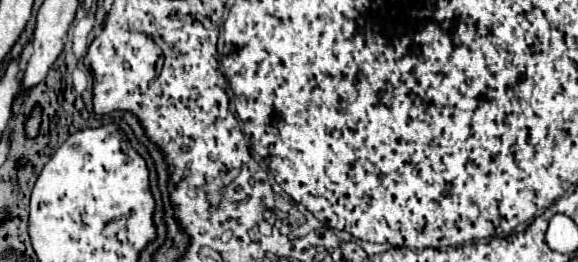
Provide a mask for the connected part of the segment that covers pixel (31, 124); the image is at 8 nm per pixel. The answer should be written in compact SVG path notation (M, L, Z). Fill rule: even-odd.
M35 105L33 111L31 111L31 115L29 115L27 121L25 121L25 135L27 135L29 139L37 139L37 137L39 137L39 129L41 129L41 113L43 113L43 109L41 109L39 105Z

